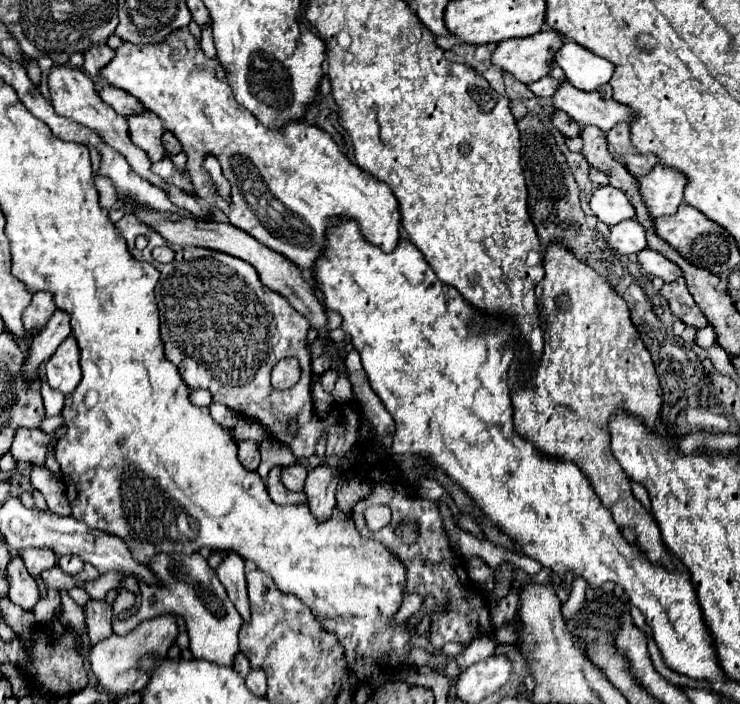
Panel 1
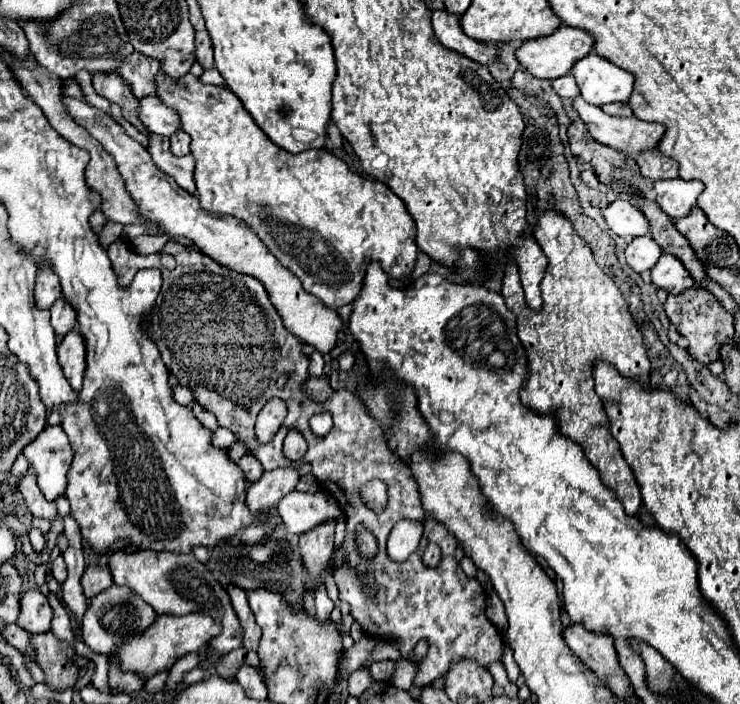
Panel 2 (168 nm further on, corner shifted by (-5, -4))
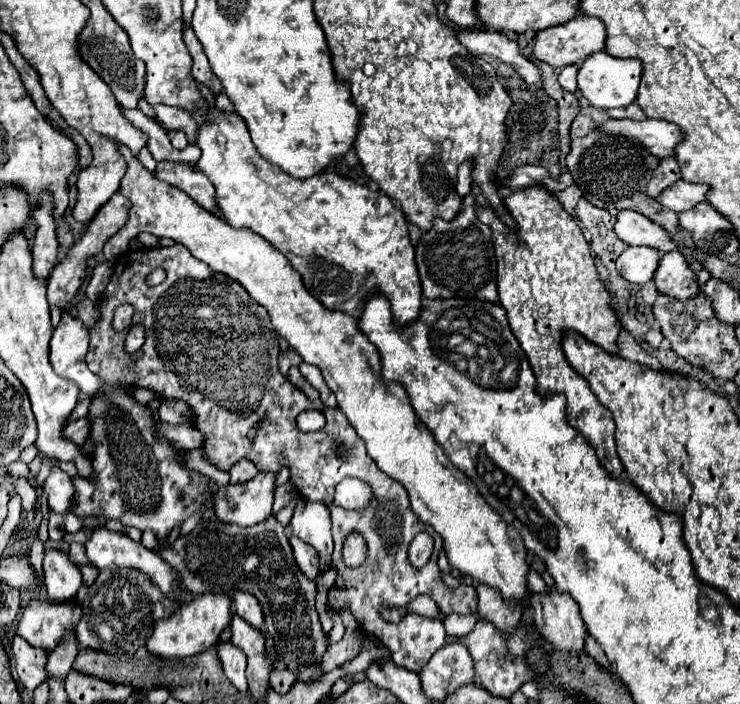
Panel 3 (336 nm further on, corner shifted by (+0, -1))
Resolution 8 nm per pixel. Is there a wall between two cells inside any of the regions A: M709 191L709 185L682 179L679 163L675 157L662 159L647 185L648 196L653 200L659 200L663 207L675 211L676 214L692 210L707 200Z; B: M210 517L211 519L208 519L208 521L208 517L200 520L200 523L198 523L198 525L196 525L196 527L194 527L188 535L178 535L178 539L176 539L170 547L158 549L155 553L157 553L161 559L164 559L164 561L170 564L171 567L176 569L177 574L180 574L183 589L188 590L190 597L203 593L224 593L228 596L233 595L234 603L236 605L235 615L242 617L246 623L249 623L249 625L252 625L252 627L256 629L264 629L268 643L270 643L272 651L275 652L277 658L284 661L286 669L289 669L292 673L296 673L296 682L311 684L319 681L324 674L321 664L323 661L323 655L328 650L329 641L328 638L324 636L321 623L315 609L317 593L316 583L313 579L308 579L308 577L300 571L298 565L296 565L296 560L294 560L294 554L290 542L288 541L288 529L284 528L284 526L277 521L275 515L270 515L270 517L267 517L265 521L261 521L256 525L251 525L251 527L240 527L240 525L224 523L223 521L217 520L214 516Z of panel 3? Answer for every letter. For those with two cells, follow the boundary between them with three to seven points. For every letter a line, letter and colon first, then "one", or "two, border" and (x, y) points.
A: two, border (681, 179), (679, 178), (670, 184), (659, 195), (659, 199)
B: two, border (233, 594), (236, 590), (243, 590), (249, 592), (255, 598), (263, 614), (264, 628)

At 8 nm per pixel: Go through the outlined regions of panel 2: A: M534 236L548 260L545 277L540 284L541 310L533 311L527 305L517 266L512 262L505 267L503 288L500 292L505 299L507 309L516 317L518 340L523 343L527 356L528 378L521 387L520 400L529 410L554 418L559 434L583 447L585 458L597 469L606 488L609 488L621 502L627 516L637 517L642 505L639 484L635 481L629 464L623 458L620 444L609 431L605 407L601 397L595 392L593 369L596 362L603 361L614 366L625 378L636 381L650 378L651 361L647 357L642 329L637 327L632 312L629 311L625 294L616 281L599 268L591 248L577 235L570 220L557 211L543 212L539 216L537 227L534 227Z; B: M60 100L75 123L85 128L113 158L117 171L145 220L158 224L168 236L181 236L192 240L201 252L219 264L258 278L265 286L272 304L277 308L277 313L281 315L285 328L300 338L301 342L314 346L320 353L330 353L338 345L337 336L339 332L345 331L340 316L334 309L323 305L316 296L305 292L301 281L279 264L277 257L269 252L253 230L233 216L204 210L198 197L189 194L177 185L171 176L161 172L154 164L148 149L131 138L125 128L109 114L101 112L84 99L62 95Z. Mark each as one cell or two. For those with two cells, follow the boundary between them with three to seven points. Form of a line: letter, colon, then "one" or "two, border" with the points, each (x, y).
A: one
B: one

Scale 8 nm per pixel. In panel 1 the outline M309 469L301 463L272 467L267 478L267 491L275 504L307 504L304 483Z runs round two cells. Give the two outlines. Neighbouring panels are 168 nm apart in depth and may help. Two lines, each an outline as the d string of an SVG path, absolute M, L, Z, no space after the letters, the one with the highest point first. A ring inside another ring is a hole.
M293 463L288 466L283 466L280 482L286 489L291 490L291 492L302 492L304 491L304 483L308 472L309 469L306 469L301 463Z
M272 467L267 478L267 491L272 501L278 505L307 504L305 492L291 492L283 486L280 482L281 471L283 467Z

